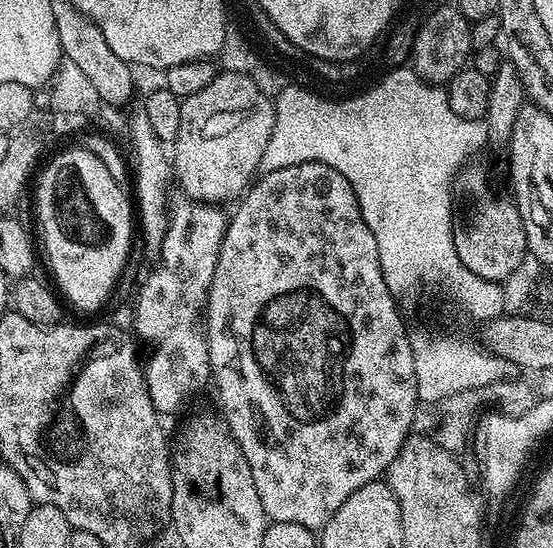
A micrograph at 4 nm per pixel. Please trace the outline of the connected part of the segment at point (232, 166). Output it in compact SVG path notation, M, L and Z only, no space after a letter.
M220 71L202 91L183 98L180 110L182 121L178 123L172 165L181 191L188 196L185 198L192 203L215 206L220 201L235 202L253 184L261 168L260 160L274 131L273 102L250 78Z

